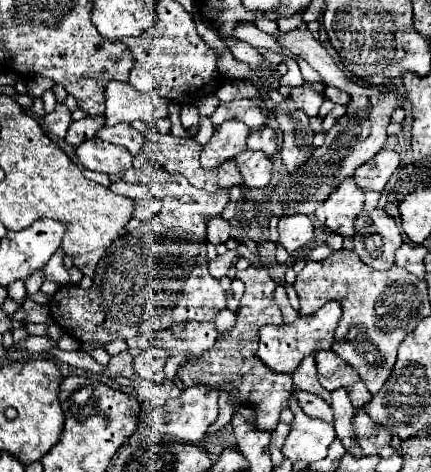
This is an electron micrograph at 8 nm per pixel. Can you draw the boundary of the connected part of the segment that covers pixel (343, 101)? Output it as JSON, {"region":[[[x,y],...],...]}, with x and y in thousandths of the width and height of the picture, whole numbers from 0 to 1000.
{"region":[[[754,184],[754,201],[759,201],[773,218],[782,218],[782,222],[805,222],[805,218],[810,218],[810,201],[796,197],[796,193],[787,193],[787,189],[777,189],[777,184]]]}

